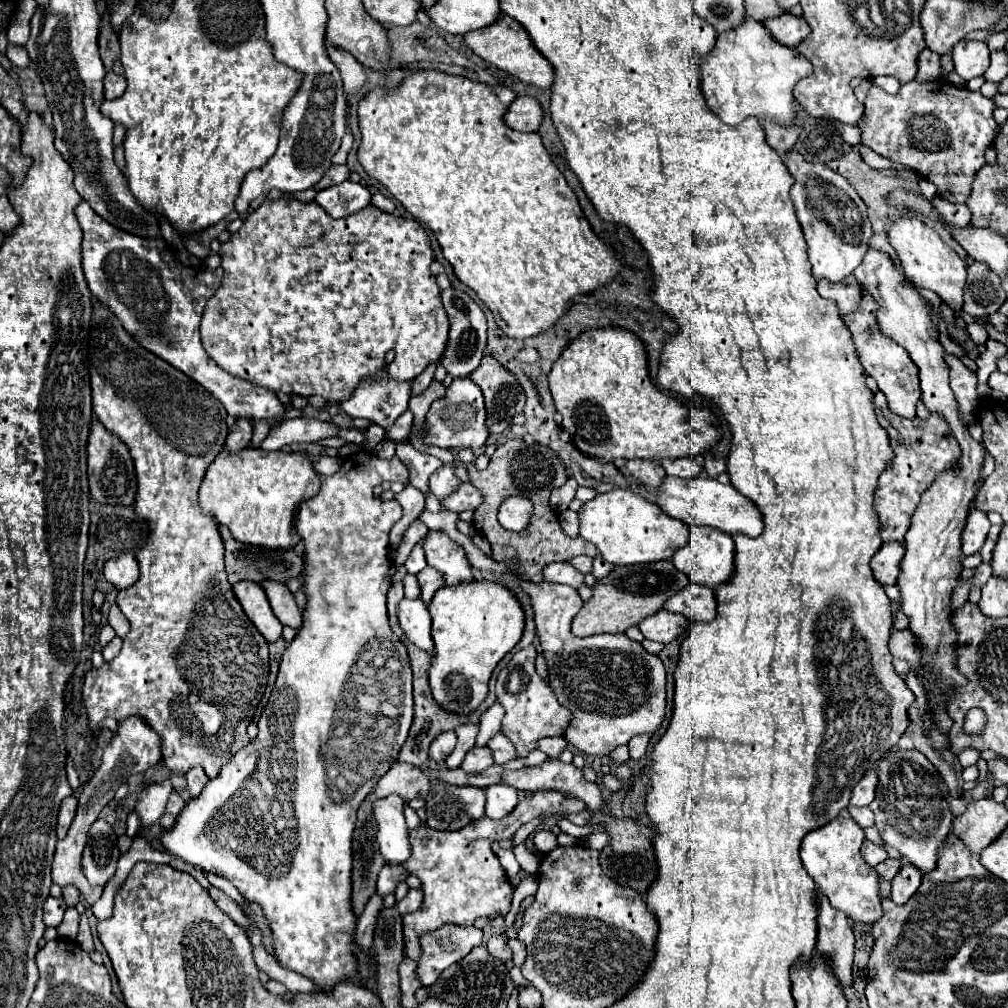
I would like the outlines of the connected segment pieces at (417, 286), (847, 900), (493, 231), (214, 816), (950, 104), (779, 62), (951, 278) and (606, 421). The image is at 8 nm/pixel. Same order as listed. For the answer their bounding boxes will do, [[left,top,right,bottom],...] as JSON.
[[200,199,450,401],[800,817,882,923],[358,71,624,339],[160,453,412,993],[860,81,996,205],[698,15,810,125],[888,217,966,313],[550,327,721,463]]

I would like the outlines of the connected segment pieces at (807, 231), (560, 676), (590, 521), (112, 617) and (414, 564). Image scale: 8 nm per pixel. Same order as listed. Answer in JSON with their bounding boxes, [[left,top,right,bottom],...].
[[784,149,872,283],[528,583,666,757],[578,489,690,565],[108,605,130,639],[404,543,426,573]]

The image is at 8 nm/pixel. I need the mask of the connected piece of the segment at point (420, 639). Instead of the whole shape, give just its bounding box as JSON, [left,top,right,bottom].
[398,599,434,653]

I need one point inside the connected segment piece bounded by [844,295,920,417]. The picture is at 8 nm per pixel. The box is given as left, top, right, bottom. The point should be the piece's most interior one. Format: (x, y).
(897, 377)

